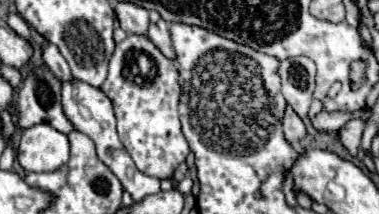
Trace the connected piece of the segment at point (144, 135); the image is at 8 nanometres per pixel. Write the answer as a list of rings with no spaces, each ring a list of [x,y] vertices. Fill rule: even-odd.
[[[128,35],[122,43],[116,45],[108,67],[108,77],[100,89],[110,97],[114,105],[120,141],[134,159],[136,167],[150,177],[170,179],[176,165],[180,165],[190,153],[188,141],[184,139],[180,129],[180,117],[178,117],[180,75],[174,65],[174,59],[164,57],[160,49],[146,35]],[[134,49],[154,55],[158,77],[152,83],[148,83],[148,87],[140,85],[138,73],[132,75],[132,71],[136,71],[136,63],[132,59]]]

